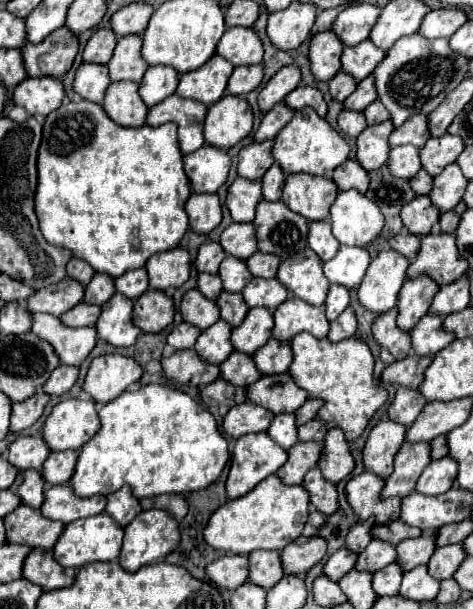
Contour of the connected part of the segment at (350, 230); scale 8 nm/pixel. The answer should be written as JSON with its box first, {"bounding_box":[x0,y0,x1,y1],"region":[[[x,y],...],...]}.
{"bounding_box":[331,188,385,246],"region":[[[353,188],[337,194],[331,206],[331,226],[341,244],[367,246],[381,234],[385,218],[375,202]]]}

